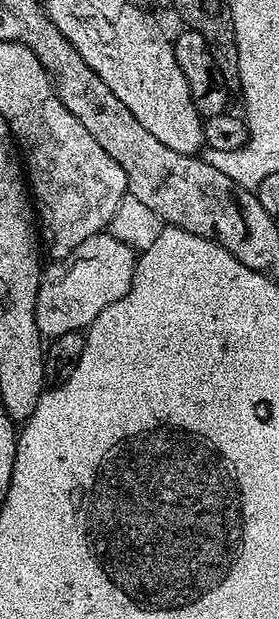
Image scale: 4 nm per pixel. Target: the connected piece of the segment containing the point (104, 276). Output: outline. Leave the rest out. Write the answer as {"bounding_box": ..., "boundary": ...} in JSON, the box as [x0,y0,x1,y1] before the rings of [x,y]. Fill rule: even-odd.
{"bounding_box":[36,232,138,340],"boundary":[[[101,232],[90,236],[90,240],[82,240],[82,244],[78,244],[78,248],[74,248],[74,252],[70,256],[53,261],[52,267],[45,269],[40,275],[40,287],[38,288],[38,296],[36,297],[36,323],[40,329],[41,335],[45,339],[53,340],[62,336],[63,333],[74,331],[87,331],[88,327],[92,325],[92,321],[96,319],[100,313],[106,308],[110,308],[112,298],[120,298],[120,294],[124,294],[124,290],[128,290],[128,278],[132,278],[132,262],[138,257],[137,251],[131,246],[128,246],[120,239],[116,239],[111,232]]]}

